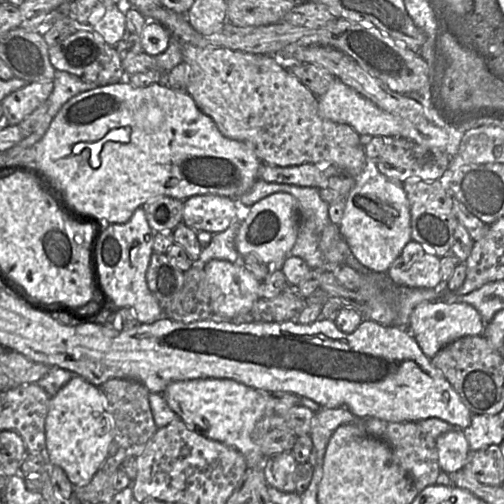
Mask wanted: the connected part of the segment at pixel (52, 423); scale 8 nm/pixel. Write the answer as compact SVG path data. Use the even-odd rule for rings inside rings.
M79 375L71 378L50 400L45 433L49 464L60 466L73 487L86 485L107 458L115 435L115 420L100 387Z

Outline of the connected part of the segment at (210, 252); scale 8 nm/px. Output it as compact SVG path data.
M236 218L225 231L213 234L210 243L202 249L199 259L194 262L194 266L203 268L213 259L239 263L236 236L241 223Z

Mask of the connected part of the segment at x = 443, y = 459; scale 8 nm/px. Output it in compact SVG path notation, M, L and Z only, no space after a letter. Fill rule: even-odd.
M454 429L436 439L438 463L443 473L454 473L466 467L470 446L463 429Z

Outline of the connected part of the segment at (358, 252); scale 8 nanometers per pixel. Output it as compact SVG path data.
M380 173L356 185L347 196L344 214L338 225L356 259L372 271L386 273L405 245L412 240L410 205L402 184Z

